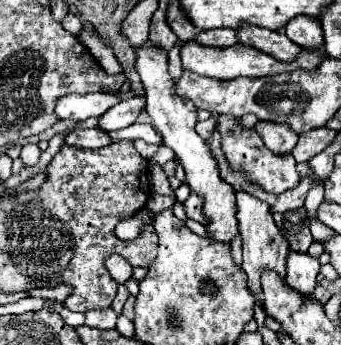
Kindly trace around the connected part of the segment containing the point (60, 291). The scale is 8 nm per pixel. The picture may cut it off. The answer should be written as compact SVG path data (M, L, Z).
M61 284L55 288L32 288L27 292L29 296L34 298L56 300L63 303L72 290L68 284Z

